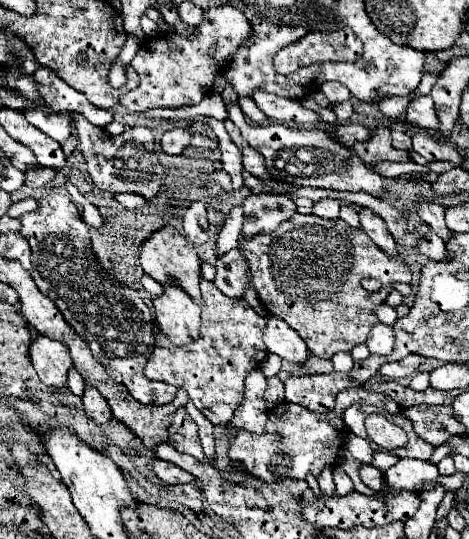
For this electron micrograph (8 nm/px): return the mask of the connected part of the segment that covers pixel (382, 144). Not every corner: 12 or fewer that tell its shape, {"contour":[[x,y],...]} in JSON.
{"contour":[[390,130],[356,144],[354,152],[366,162],[406,162],[406,152],[390,146]]}

